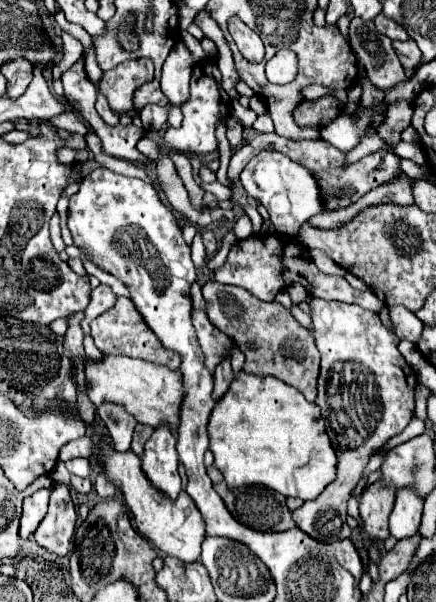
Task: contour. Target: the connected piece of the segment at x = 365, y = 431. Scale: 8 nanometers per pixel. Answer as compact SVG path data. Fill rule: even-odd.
M308 298L312 308L312 328L320 352L320 376L316 404L322 410L326 432L338 456L338 476L312 502L304 502L292 512L296 526L320 540L332 544L350 538L346 524L346 504L352 488L362 478L374 450L382 448L392 436L400 434L414 414L416 380L402 368L402 354L394 346L394 334L384 328L378 314L356 304ZM380 404L382 408L376 408Z

